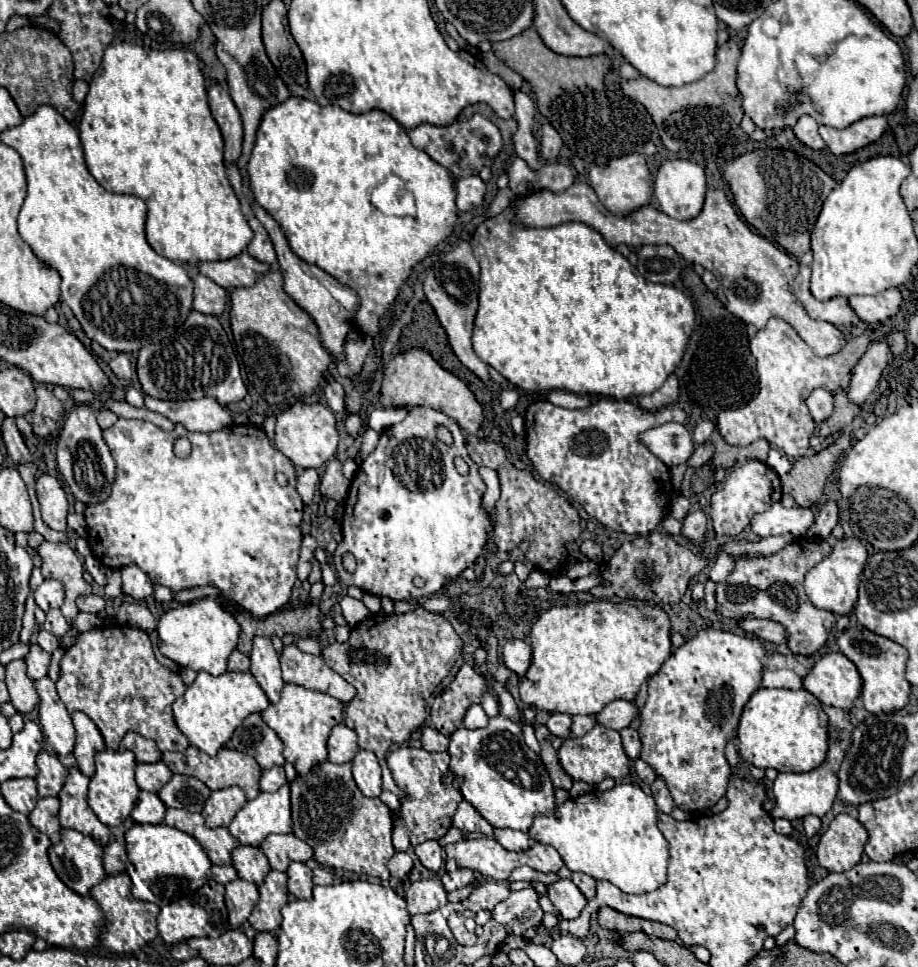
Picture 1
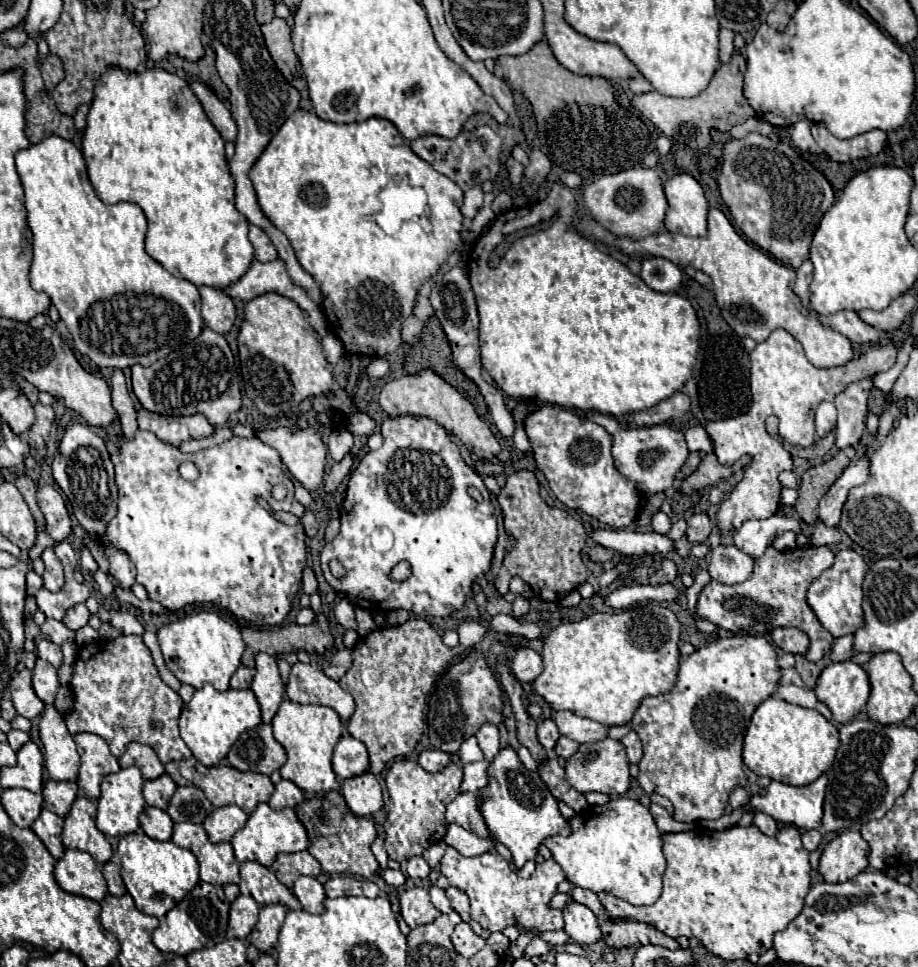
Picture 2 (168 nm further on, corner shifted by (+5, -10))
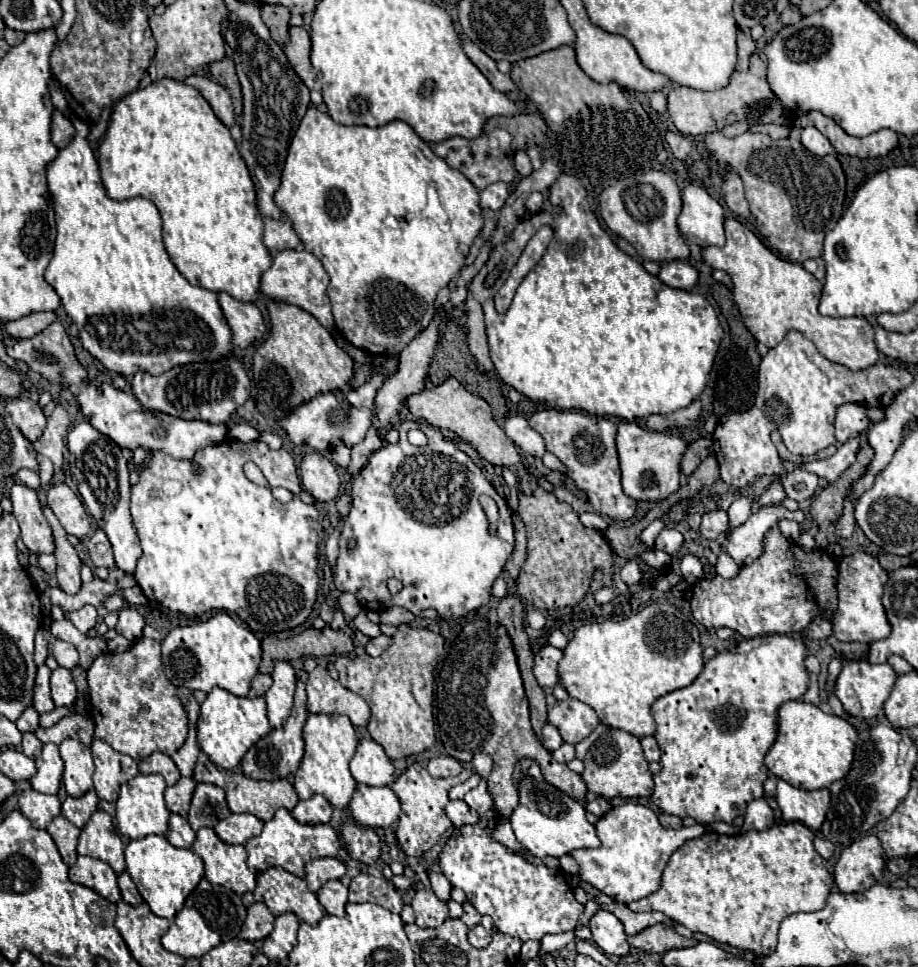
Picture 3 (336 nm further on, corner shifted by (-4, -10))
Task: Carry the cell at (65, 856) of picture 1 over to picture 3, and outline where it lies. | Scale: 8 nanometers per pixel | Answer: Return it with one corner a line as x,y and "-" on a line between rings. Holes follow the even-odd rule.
79,856
75,866
69,868
69,880
75,884
83,884
109,902
119,902
119,886
117,886
117,874
111,870
107,862
101,862
97,858

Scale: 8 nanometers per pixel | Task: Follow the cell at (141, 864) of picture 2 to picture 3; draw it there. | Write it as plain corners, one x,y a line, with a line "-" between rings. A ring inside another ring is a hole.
145,836
131,840
125,848
125,862
127,872
139,888
139,894
149,904
151,912
161,918
175,918
175,914
183,908
185,898
205,876
201,858
189,848
177,848
169,844
165,836

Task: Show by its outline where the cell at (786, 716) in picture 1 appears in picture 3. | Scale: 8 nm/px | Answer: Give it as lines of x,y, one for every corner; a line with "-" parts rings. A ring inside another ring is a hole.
789,700
789,702
779,706
779,712
777,712
777,738
775,738
773,746
769,748
769,752
765,754
763,764
767,766
767,770
771,774
775,774
777,778
789,782
795,788
803,788
803,790
829,788
835,780
841,780
849,772
849,766
853,762
853,750
855,750
855,742
851,738
855,738
855,736
857,736
857,730
847,720
843,720
835,714
825,714
817,706
807,704
803,700

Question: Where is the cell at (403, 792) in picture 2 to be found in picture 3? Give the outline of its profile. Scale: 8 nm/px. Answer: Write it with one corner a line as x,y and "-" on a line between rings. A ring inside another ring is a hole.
413,762
395,782
393,782
393,792
397,794
401,802
401,816
399,816
399,826
397,826
397,842
403,854
407,856
423,856
429,852
435,844
439,844
441,838
445,838
451,830
453,824
449,822
445,814
445,806
449,802
449,790
461,782
465,782
471,776
471,768
463,768
459,776
453,778
433,778
421,764

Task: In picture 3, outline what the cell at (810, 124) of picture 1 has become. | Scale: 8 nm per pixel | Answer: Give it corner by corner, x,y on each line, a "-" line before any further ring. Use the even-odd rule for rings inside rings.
807,126
803,128
801,134
801,144
815,156
827,156
827,154
835,154
831,142
815,128
815,126

